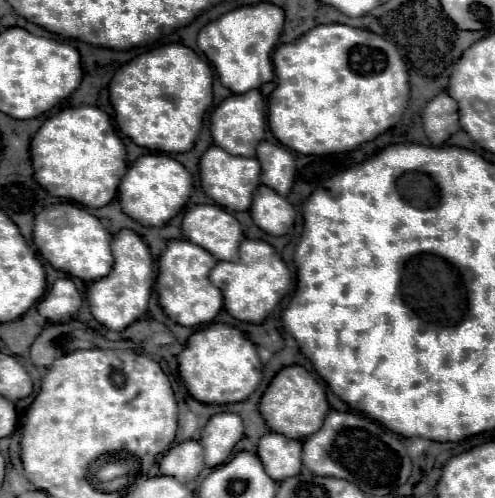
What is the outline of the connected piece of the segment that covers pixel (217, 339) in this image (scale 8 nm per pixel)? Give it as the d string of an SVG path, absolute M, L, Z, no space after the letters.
M213 322L187 340L187 346L177 356L179 374L185 380L189 394L205 404L231 404L247 400L263 378L263 364L257 346L235 326Z

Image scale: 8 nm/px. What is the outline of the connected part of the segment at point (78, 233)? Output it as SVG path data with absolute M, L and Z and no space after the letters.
M61 202L43 208L35 216L33 242L39 248L41 256L57 270L67 272L69 276L81 278L85 282L103 278L111 272L113 254L111 254L111 234L103 228L99 218L89 214L78 204Z

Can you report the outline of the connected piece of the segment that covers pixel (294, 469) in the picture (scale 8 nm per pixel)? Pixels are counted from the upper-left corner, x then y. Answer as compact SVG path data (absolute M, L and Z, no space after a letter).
M275 432L265 434L257 446L257 456L261 458L267 474L271 474L271 478L277 482L299 474L303 466L301 454L303 444L299 440L289 440Z

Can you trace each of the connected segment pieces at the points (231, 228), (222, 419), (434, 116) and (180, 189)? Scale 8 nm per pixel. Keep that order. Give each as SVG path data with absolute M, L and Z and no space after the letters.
M215 204L191 206L181 224L183 236L197 246L203 246L217 260L235 258L243 232L233 214Z
M221 412L209 418L201 432L201 444L205 448L205 464L215 468L229 460L235 444L243 438L243 422L233 412Z
M437 94L423 110L423 130L433 146L441 146L451 134L459 130L457 102L447 94Z
M143 154L139 156L123 176L119 184L119 204L125 214L143 226L163 226L169 222L189 200L191 176L181 162L167 154Z

